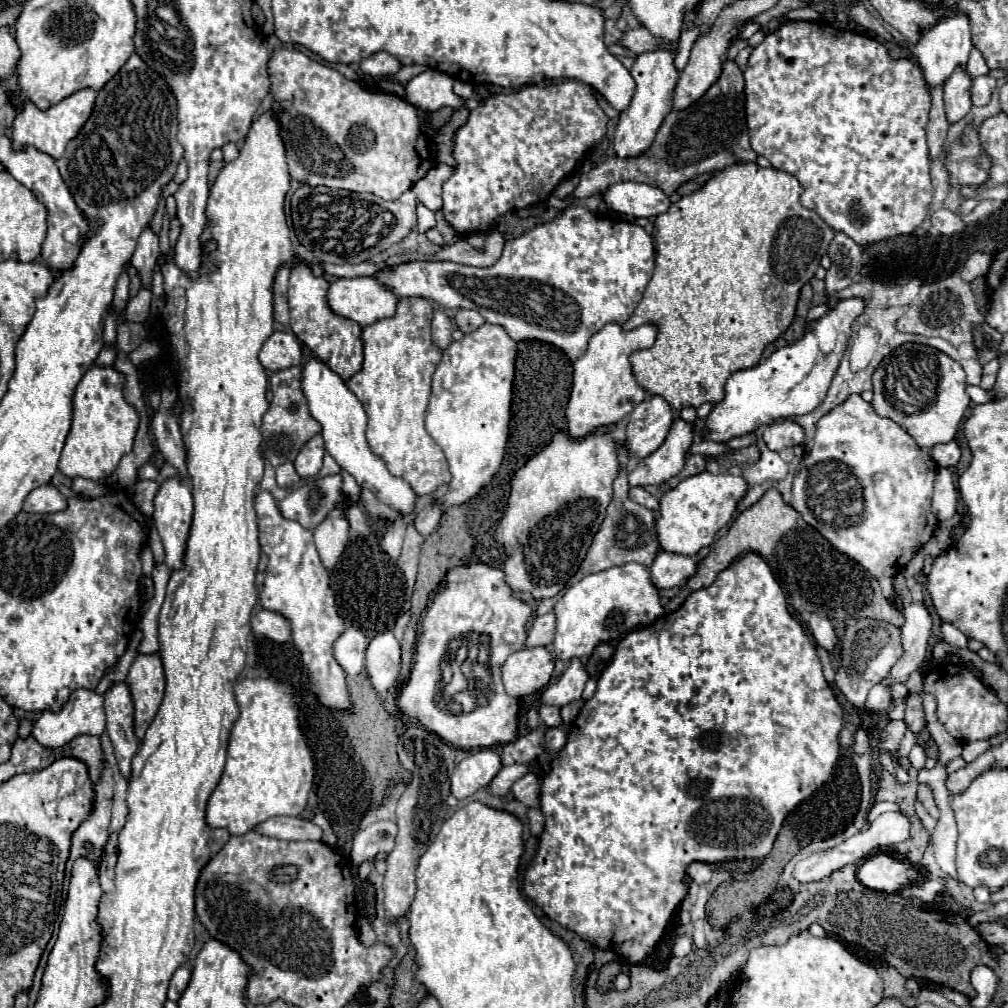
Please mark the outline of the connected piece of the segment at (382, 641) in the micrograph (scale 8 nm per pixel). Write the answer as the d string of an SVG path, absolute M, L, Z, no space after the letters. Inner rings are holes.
M393 632L377 634L367 648L367 672L373 688L385 694L397 684L401 668L401 648Z

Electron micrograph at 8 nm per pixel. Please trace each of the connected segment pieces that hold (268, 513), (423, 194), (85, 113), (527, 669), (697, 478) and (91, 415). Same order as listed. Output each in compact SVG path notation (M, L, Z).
M263 492L255 498L255 510L261 550L269 556L259 602L265 610L277 612L291 622L291 640L301 652L301 664L307 670L307 686L317 696L319 704L333 710L351 712L345 672L333 658L333 644L345 626L335 606L335 592L329 586L329 574L325 572L315 550L313 532L305 530L295 520L283 518L269 492Z
M435 164L425 178L395 202L385 202L373 194L333 190L327 186L301 186L291 196L291 220L299 242L313 252L319 262L327 264L361 264L375 254L403 240L415 226L415 202L421 200L429 210L441 208L441 186L453 174L447 164Z
M91 88L77 90L71 96L63 98L59 104L55 104L47 110L39 110L31 100L25 100L21 110L17 110L17 114L15 114L15 120L13 120L13 126L11 126L13 128L11 140L17 148L21 144L31 144L37 150L41 150L41 152L53 156L55 160L59 160L65 152L65 144L73 136L77 136L77 132L81 130L81 126L89 118L89 114L93 110L93 104L95 104L95 90L91 90Z
M523 648L513 652L503 664L503 686L511 696L523 698L547 686L555 668L555 656L549 648Z
M701 472L681 480L673 490L663 494L659 520L657 520L657 538L661 540L661 548L675 554L695 556L701 548L713 544L717 530L721 530L735 514L737 504L745 498L749 490L743 474L731 472Z
M93 364L81 378L73 398L73 424L59 460L59 470L65 476L103 480L111 476L121 456L131 452L139 416L135 408L125 400L123 384L125 374L113 366L99 368Z

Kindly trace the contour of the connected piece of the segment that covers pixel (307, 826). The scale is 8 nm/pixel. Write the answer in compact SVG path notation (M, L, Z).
M291 816L269 818L255 830L279 840L323 840L323 830L317 824L313 824L311 820Z

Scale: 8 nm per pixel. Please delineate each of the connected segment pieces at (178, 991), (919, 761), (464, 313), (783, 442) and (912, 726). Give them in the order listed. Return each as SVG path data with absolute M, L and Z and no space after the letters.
M187 966L177 968L177 970L175 970L175 974L173 974L173 978L171 978L171 982L169 982L167 998L169 998L169 1000L173 1000L173 1002L177 1002L177 1000L179 1000L179 996L183 994L183 990L185 990L185 986L187 986L189 978L191 978L191 970L189 970Z
M919 744L913 746L913 750L909 752L907 758L909 758L909 762L911 762L911 766L913 766L915 770L921 770L923 764L925 764L925 760L927 760L927 756L925 756L925 752L923 752L923 748L921 748Z
M459 310L459 314L455 316L455 322L457 322L461 332L469 334L469 332L477 330L479 326L483 326L485 318L477 310Z
M781 420L781 422L773 422L771 426L765 428L763 432L763 442L767 444L769 450L779 452L785 446L797 446L803 444L803 432L801 426L795 424L793 420Z
M909 694L907 696L907 704L905 704L905 724L907 724L907 728L913 734L919 734L927 726L921 694Z

